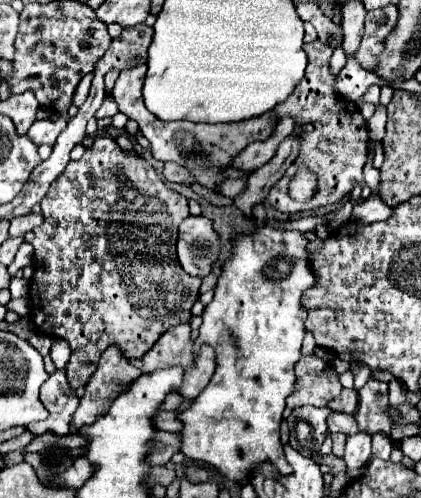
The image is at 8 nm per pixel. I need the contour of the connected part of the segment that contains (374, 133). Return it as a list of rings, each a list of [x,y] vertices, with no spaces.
[[[379,105],[373,116],[366,122],[370,141],[382,141],[385,136],[386,123],[387,109],[386,107]]]

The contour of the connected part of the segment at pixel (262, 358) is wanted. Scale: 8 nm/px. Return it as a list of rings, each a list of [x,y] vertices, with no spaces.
[[[261,226],[251,234],[235,234],[231,240],[231,256],[221,268],[213,300],[203,312],[197,344],[207,342],[215,348],[217,370],[207,388],[187,410],[181,412],[181,420],[185,420],[185,428],[181,430],[181,450],[187,458],[207,462],[237,482],[241,482],[253,464],[261,460],[273,462],[281,474],[291,472],[279,440],[279,424],[285,410],[285,398],[293,392],[293,368],[301,358],[301,342],[305,338],[305,320],[309,310],[301,304],[301,298],[317,284],[317,274],[307,246],[309,240],[305,232],[279,226]]]

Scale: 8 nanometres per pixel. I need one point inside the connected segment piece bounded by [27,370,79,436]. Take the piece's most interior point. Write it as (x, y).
(59, 398)

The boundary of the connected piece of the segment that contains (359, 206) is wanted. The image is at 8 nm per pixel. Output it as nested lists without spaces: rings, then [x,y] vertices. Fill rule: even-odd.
[[[371,194],[367,200],[357,202],[353,206],[353,218],[361,222],[377,222],[387,220],[391,216],[391,206],[387,206],[379,194]]]

